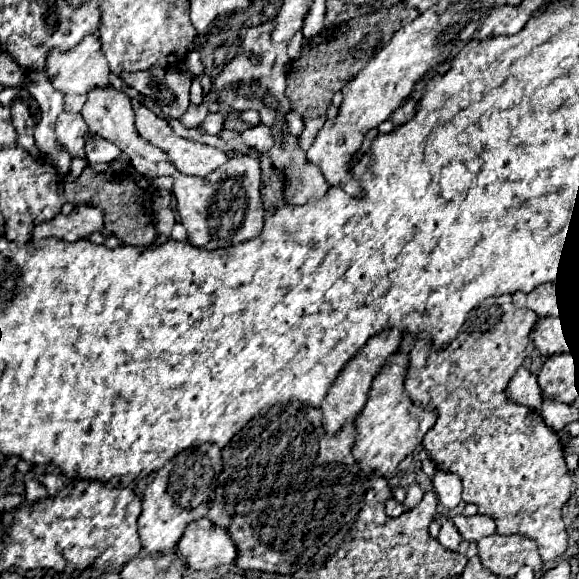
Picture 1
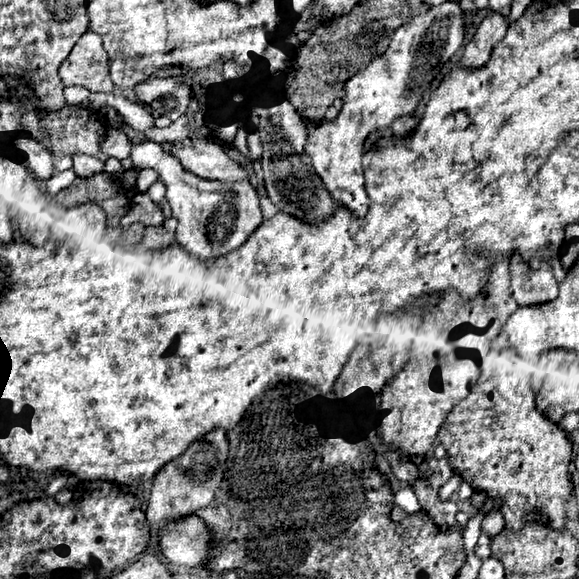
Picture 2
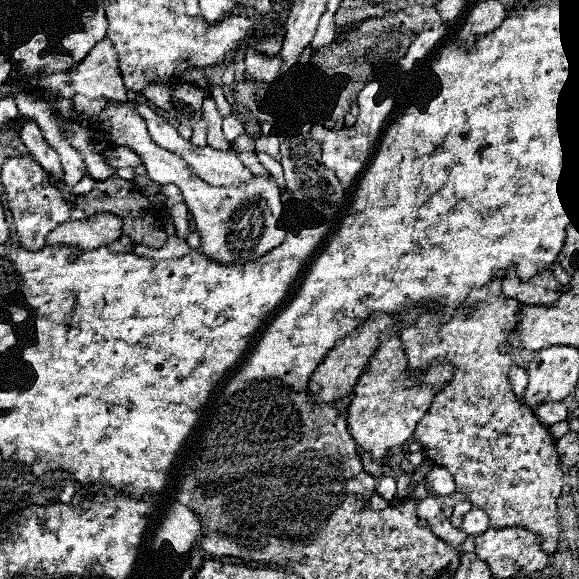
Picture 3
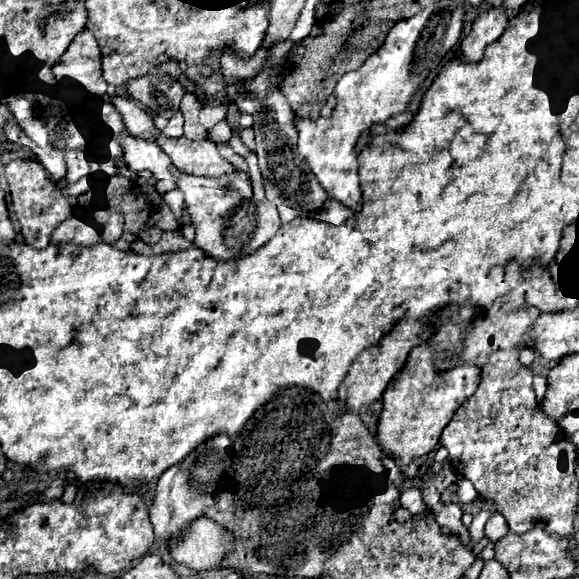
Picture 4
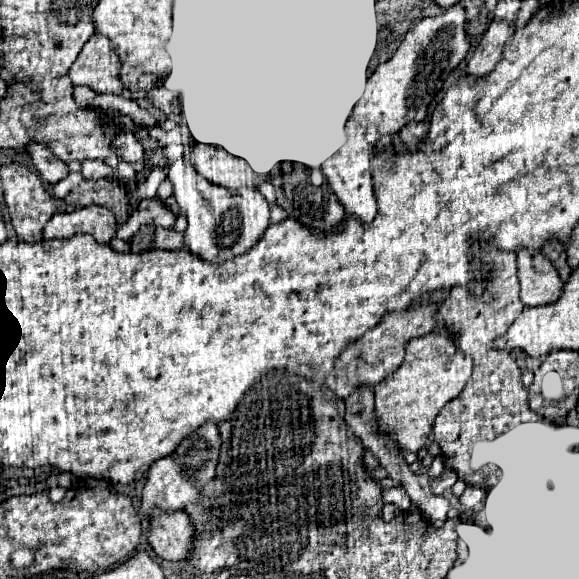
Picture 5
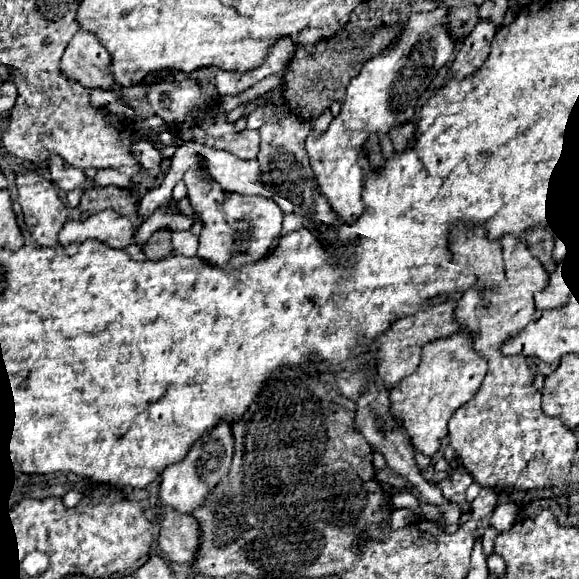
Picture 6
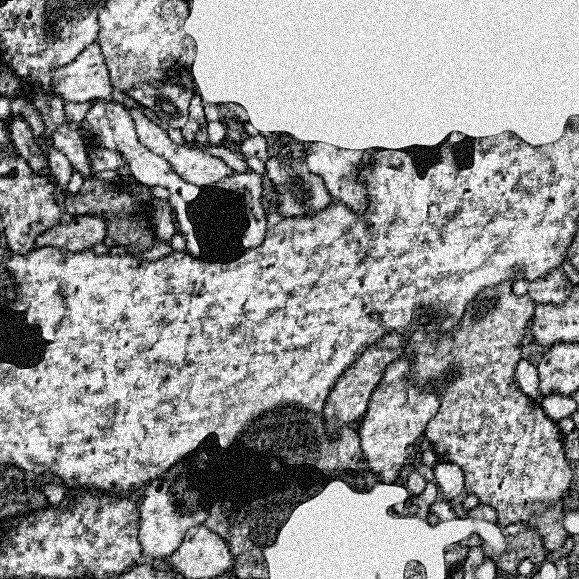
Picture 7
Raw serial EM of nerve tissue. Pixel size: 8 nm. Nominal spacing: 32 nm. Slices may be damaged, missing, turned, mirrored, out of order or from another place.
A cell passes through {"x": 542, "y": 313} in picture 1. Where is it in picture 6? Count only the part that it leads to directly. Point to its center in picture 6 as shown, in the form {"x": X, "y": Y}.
{"x": 527, "y": 279}

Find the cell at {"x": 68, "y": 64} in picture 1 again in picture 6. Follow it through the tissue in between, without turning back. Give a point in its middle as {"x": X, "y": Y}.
{"x": 86, "y": 60}

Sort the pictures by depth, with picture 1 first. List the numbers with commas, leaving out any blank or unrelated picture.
1, 7, 3, 4, 2, 5, 6

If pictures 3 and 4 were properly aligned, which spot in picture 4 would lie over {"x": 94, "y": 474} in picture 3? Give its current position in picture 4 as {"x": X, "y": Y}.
{"x": 94, "y": 470}

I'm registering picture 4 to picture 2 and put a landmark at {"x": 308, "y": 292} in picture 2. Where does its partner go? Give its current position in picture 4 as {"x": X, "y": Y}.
{"x": 328, "y": 296}

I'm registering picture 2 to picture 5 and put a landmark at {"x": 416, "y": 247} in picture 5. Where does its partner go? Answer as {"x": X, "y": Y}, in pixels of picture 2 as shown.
{"x": 409, "y": 244}

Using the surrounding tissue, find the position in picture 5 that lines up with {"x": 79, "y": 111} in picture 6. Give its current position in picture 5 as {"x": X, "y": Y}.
{"x": 66, "y": 106}

